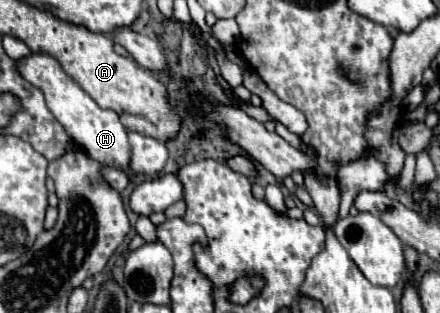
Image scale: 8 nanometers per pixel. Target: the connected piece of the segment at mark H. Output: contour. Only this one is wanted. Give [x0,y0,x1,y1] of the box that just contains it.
[16,54,130,172]

